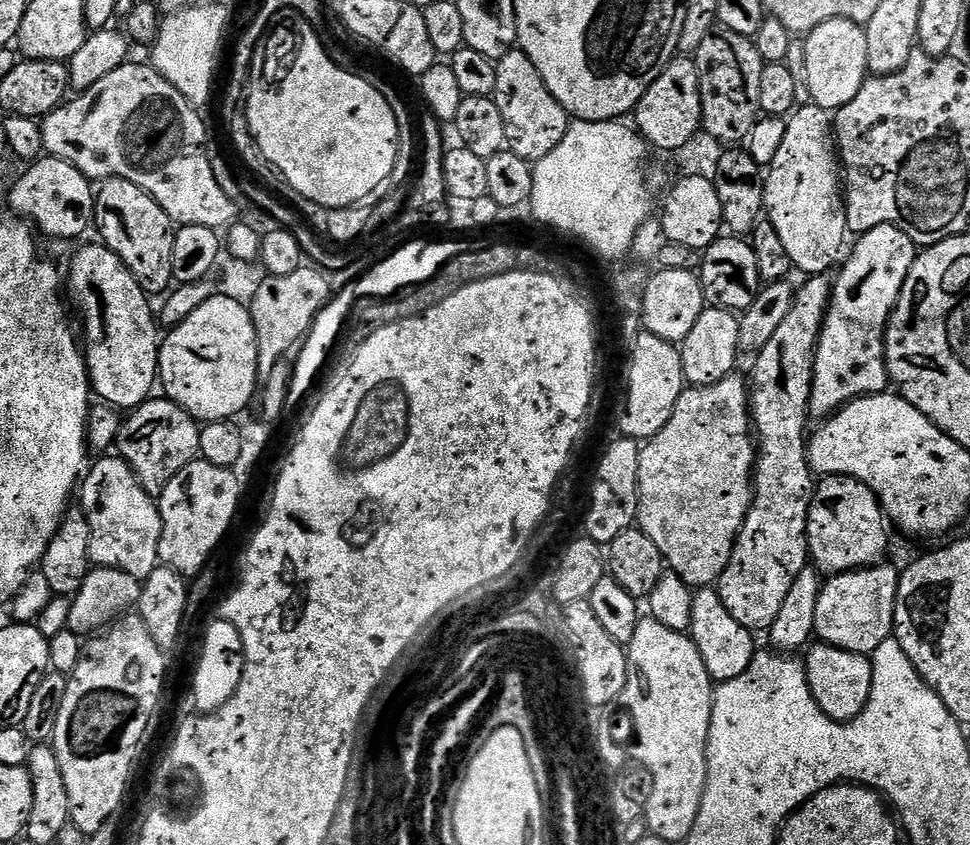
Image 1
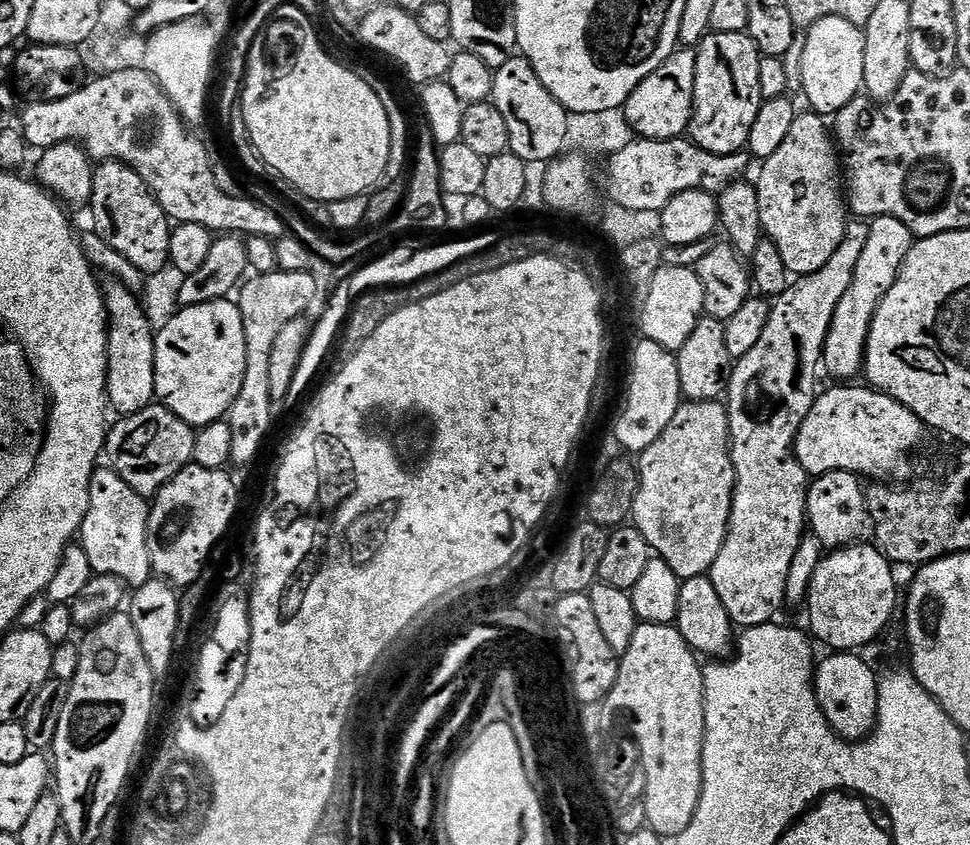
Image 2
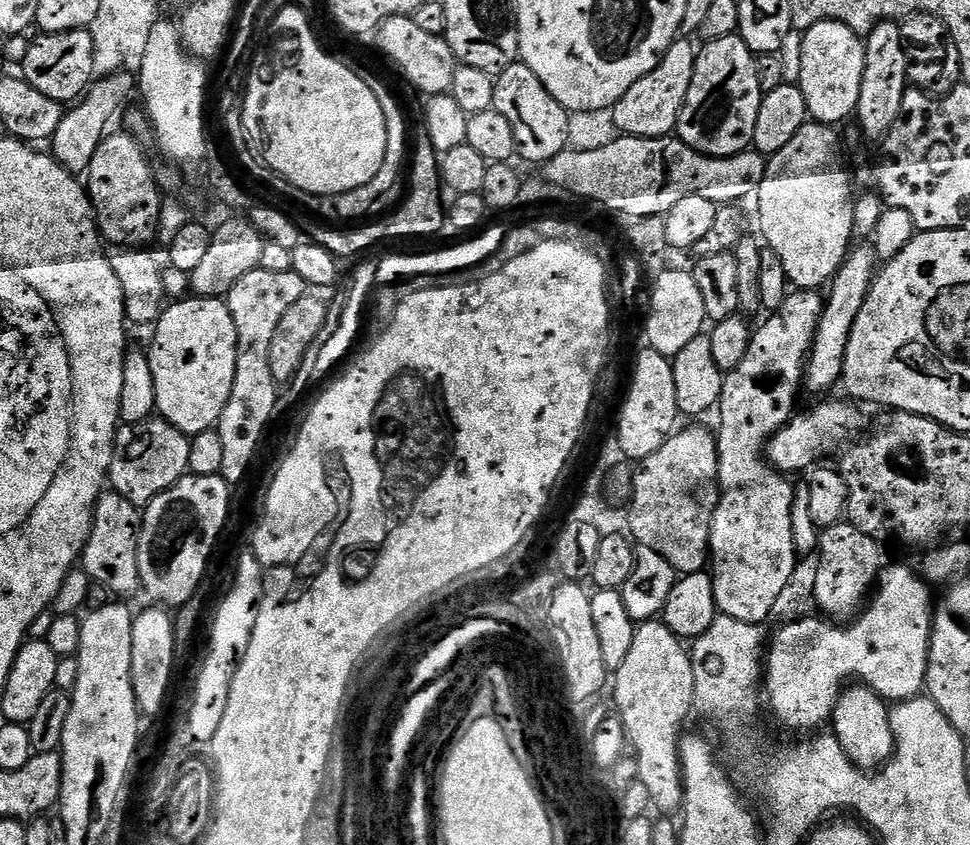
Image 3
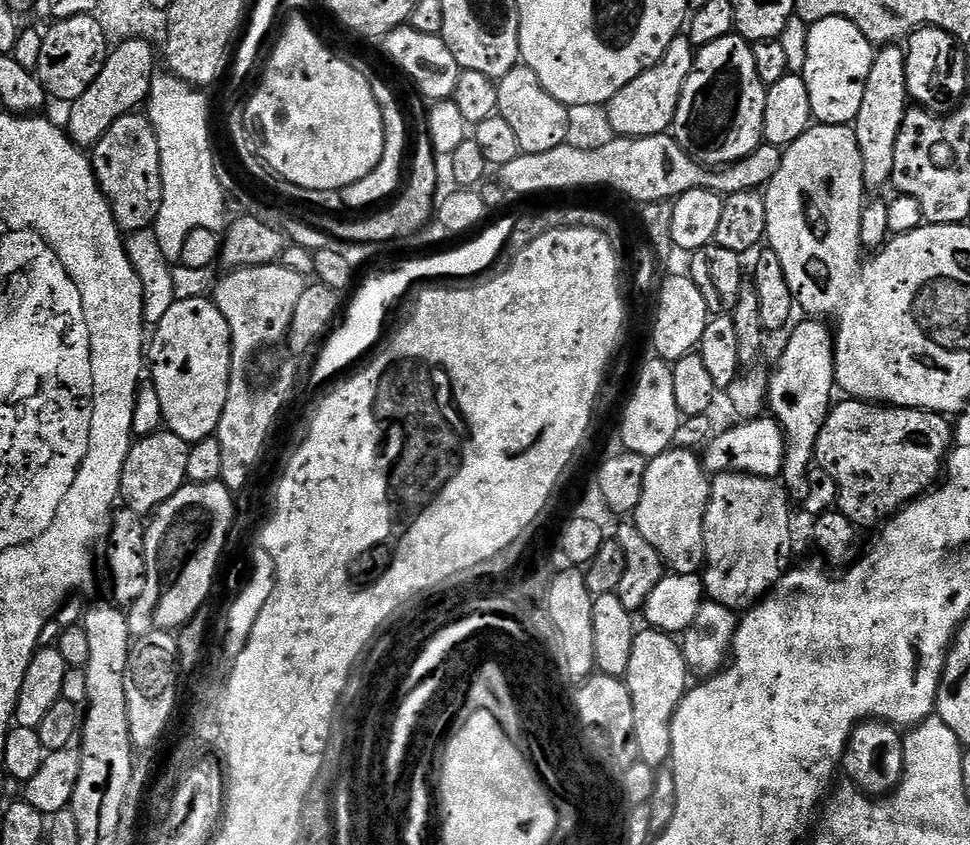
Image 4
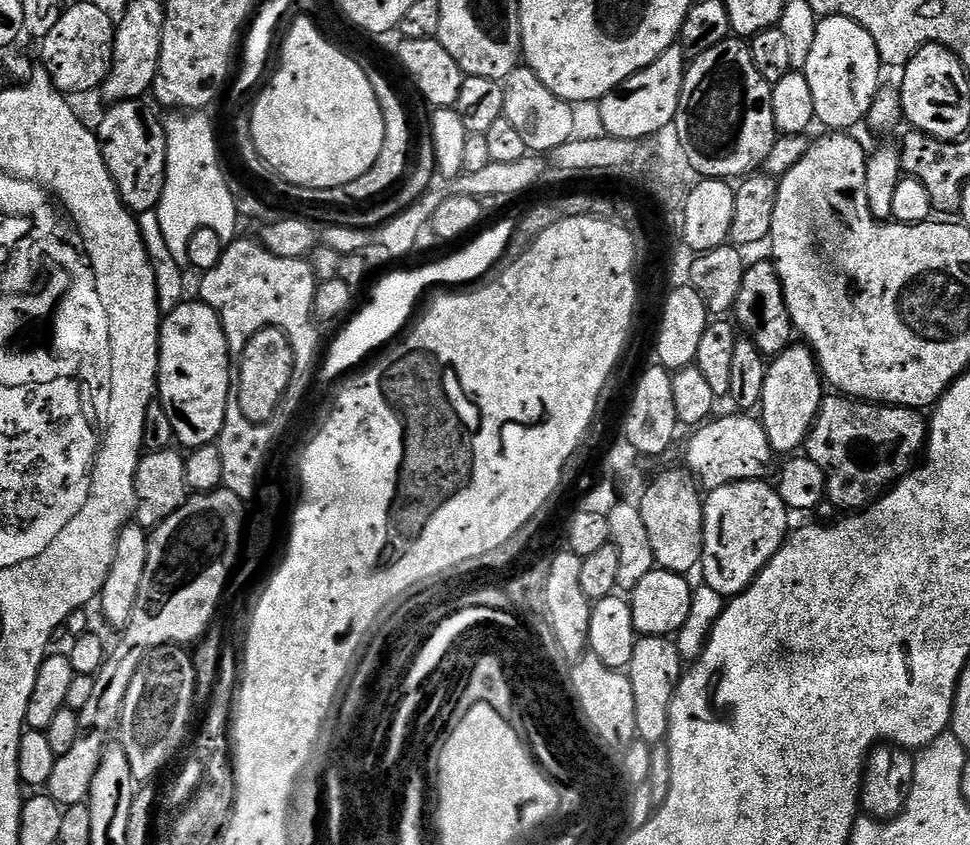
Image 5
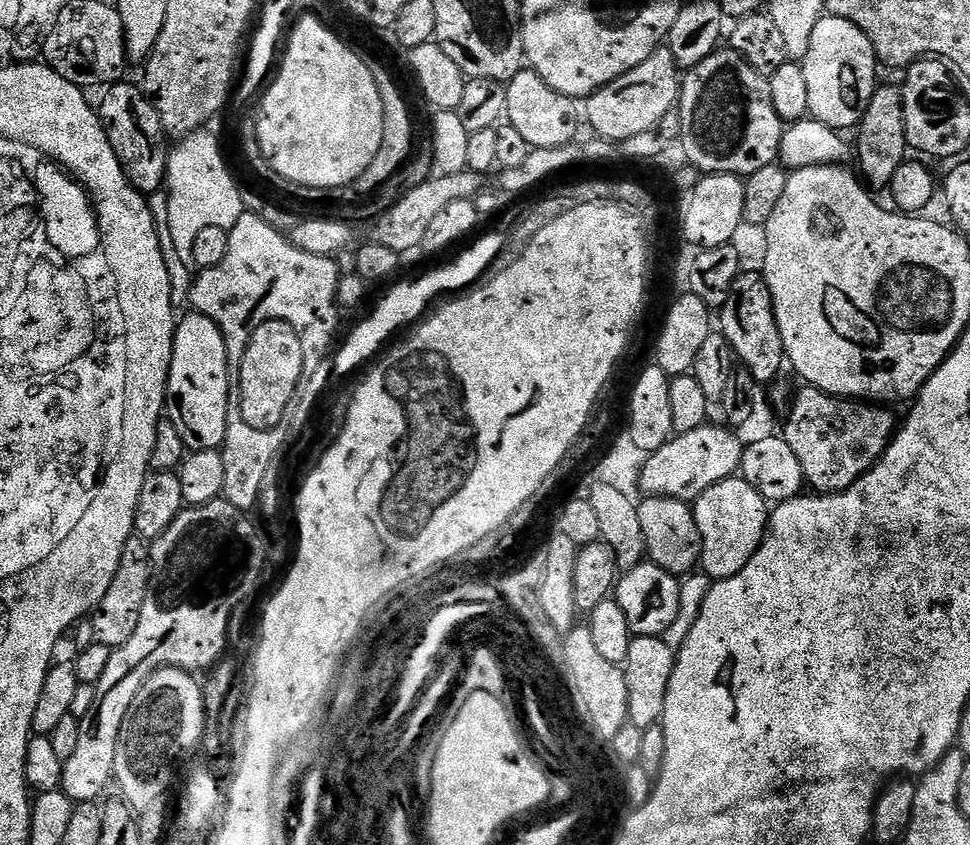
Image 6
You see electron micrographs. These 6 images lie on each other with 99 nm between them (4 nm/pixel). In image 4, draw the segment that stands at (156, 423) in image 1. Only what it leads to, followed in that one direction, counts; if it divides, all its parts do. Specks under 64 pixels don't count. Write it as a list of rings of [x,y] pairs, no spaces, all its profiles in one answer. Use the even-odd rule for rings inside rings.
[[[167,430],[139,437],[133,443],[122,470],[120,496],[126,507],[141,514],[151,514],[164,505],[179,488],[184,487],[188,479],[186,458],[189,447],[185,440],[178,438],[178,434]]]

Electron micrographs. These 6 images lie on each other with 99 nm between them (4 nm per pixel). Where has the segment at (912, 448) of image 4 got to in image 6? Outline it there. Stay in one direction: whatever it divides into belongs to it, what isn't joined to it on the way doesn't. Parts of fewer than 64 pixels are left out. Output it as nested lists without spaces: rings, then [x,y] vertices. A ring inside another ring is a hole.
[[[811,386],[801,389],[791,397],[792,409],[782,420],[786,446],[802,462],[802,474],[813,493],[844,492],[880,461],[896,434],[898,420],[876,402],[831,396]]]

